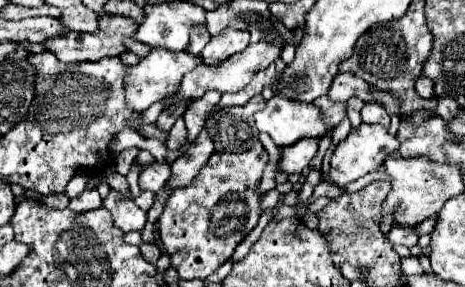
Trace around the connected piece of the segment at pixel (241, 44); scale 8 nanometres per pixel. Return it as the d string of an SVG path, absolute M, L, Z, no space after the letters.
M228 27L220 35L214 35L200 53L204 65L218 65L224 59L228 59L230 55L244 51L248 47L248 39L250 39L250 35L246 35L246 33L248 31L238 31L238 29Z

